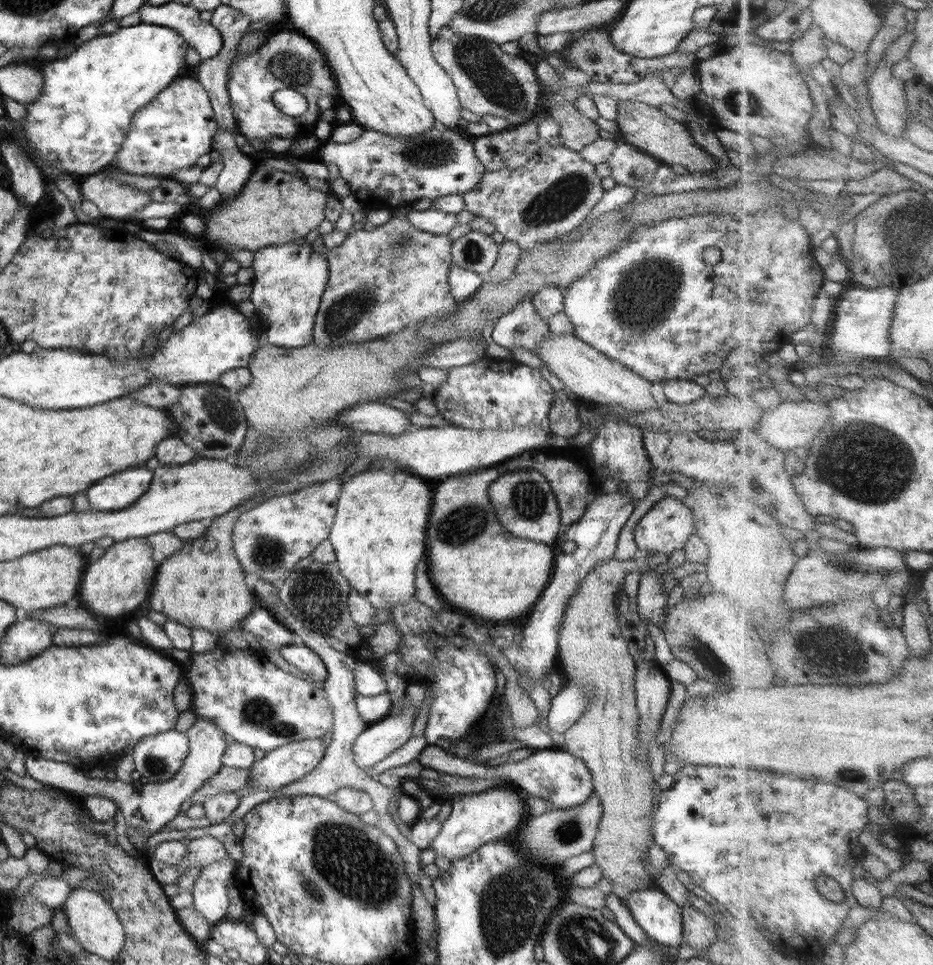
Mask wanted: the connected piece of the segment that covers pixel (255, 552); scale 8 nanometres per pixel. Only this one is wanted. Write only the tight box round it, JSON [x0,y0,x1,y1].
[232,458,373,585]

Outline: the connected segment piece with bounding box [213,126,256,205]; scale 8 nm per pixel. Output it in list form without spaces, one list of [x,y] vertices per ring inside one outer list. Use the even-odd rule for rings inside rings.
[[[220,126],[214,138],[219,146],[217,150],[223,156],[223,169],[213,186],[222,195],[220,205],[232,203],[240,195],[256,168],[252,163],[252,156],[243,153],[236,146],[235,135]]]

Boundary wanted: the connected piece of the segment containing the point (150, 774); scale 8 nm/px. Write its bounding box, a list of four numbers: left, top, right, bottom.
[133,730,189,783]

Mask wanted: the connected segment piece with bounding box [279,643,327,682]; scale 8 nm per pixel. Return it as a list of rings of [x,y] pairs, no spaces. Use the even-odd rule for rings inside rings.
[[[290,643],[279,649],[282,658],[291,666],[308,675],[314,681],[324,682],[327,678],[327,668],[324,661],[308,645]]]

